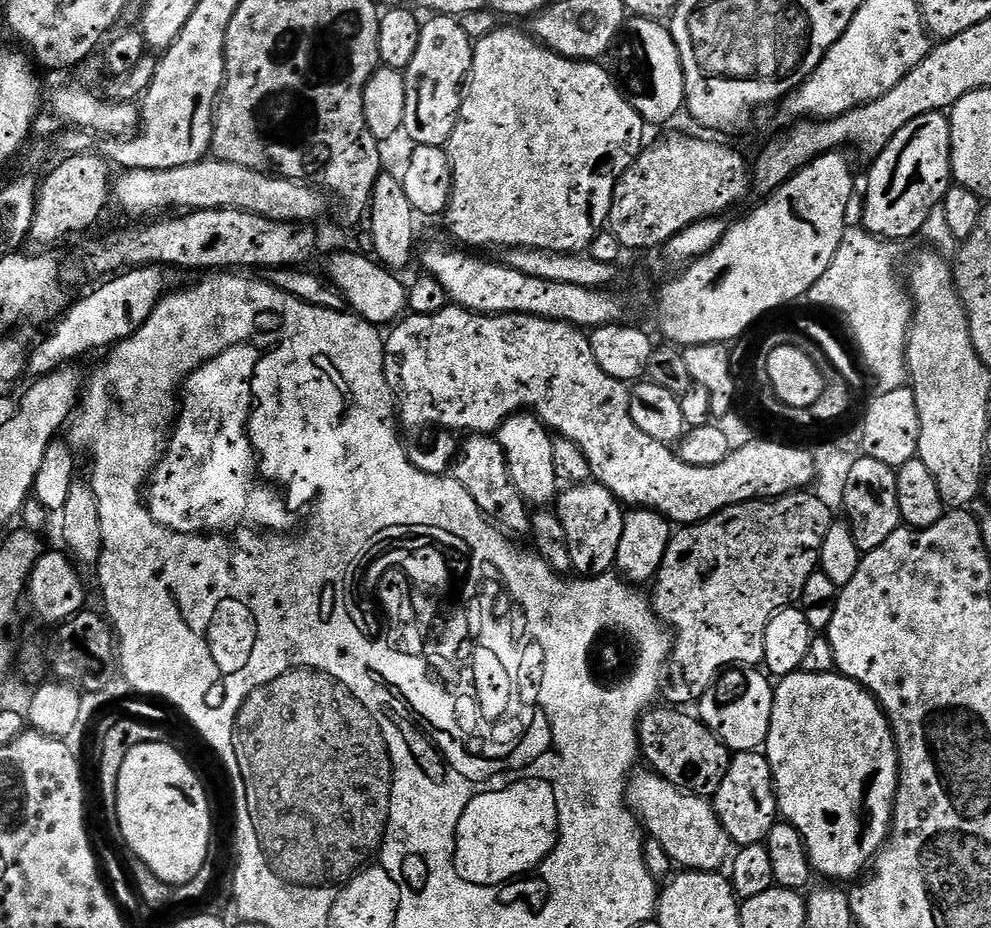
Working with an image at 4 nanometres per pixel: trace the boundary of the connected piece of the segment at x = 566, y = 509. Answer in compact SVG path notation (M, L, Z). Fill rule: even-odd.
M576 482L559 493L554 501L554 511L566 532L566 542L571 567L576 567L581 577L595 578L613 571L618 554L618 542L622 538L622 526L626 515L616 496L601 484Z

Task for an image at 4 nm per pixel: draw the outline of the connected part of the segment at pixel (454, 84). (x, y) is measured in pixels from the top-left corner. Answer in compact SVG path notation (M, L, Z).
M433 15L432 20L425 19L420 26L418 38L418 50L414 58L410 58L410 66L403 69L406 82L406 114L404 115L403 131L416 146L434 146L444 148L448 143L450 134L454 134L454 126L458 122L460 104L464 101L466 81L472 70L472 49L474 41L466 34L466 30L460 25L455 16Z

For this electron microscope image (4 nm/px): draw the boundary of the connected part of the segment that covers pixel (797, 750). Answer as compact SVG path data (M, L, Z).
M835 671L830 672L792 672L783 677L775 685L774 702L770 714L770 730L762 749L763 755L768 757L768 765L772 768L772 786L776 793L776 806L779 815L789 824L793 824L800 832L804 840L804 848L808 852L808 859L811 860L813 869L824 876L829 876L829 881L844 882L840 880L852 880L864 867L869 865L879 856L881 848L888 842L892 830L892 817L896 807L896 789L900 766L896 755L896 737L892 731L891 724L884 714L884 709L876 701L868 689L856 683L848 676L842 676Z

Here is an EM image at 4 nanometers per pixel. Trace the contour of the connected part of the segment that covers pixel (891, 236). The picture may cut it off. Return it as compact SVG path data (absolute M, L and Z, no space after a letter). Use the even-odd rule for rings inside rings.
M927 112L918 118L914 118L914 122L906 122L906 126L902 126L902 130L898 130L898 134L894 134L894 138L883 150L880 155L871 161L872 169L868 172L868 189L864 192L864 221L862 227L865 231L870 232L873 236L879 237L883 241L903 242L911 236L919 237L923 233L923 224L930 218L931 211L935 207L943 205L944 196L947 194L950 185L953 183L952 174L952 139L950 138L950 126L948 125L949 117L944 112Z

